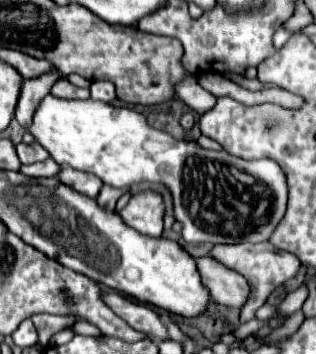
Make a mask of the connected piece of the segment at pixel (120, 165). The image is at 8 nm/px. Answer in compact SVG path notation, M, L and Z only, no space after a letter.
M48 94L46 98L40 100L40 104L36 106L34 110L34 118L28 126L28 132L36 138L36 142L42 144L42 148L46 148L50 152L50 156L60 164L60 166L72 166L76 170L84 170L84 172L92 172L96 174L104 184L112 184L114 188L130 188L134 184L140 184L140 182L162 182L170 188L172 196L174 196L174 216L178 222L184 224L184 230L182 230L182 236L186 242L194 242L194 244L200 244L200 242L212 242L212 244L238 244L238 242L264 242L268 240L268 236L274 232L276 224L282 220L284 212L286 212L286 198L288 198L288 190L286 190L286 180L284 180L284 174L282 170L278 168L276 162L272 160L242 160L242 158L236 158L236 156L230 156L228 152L220 150L220 152L212 152L212 150L202 150L198 144L194 142L178 142L174 140L170 134L166 132L160 132L160 130L154 130L146 124L146 118L134 110L128 110L128 108L116 108L116 106L110 106L106 102L96 102L96 100L64 100L64 98L56 98L52 94Z

